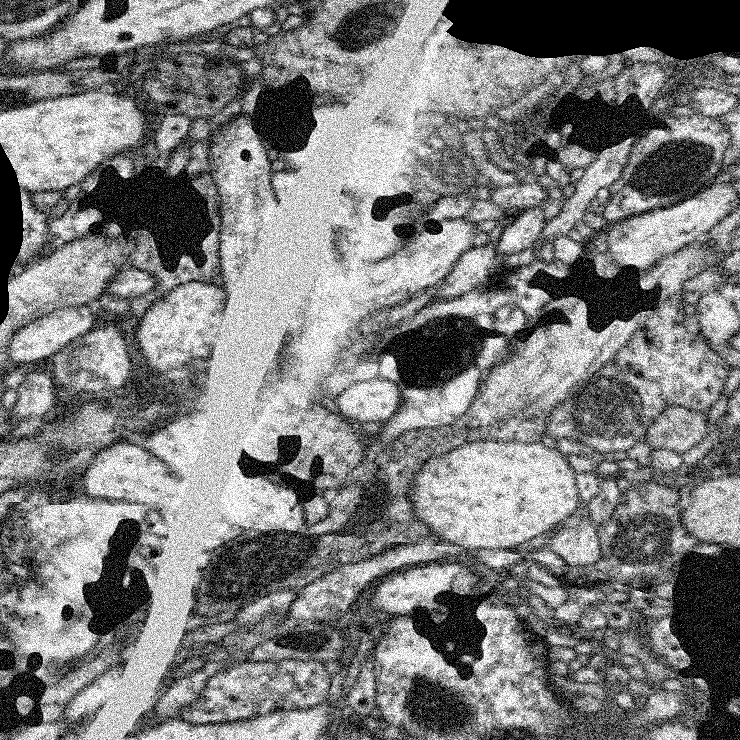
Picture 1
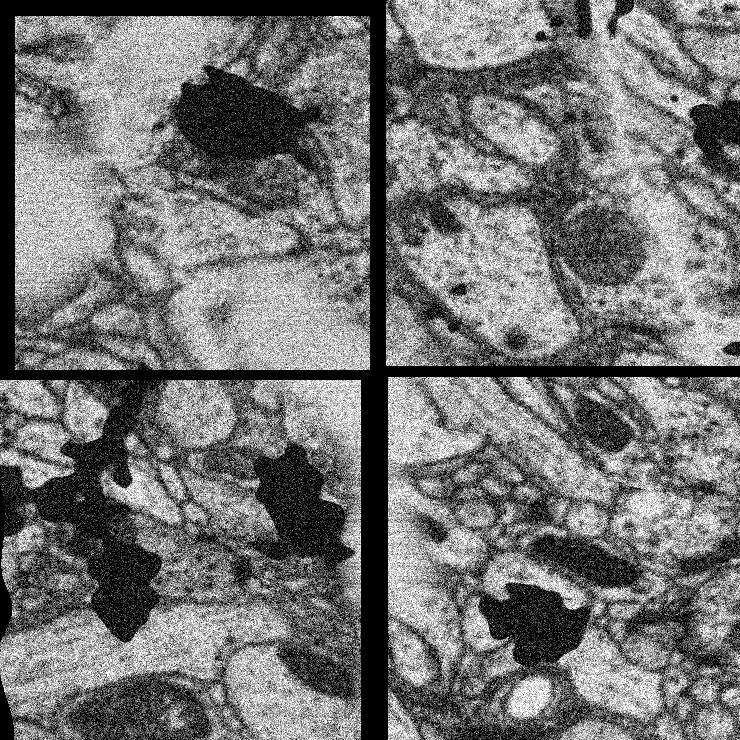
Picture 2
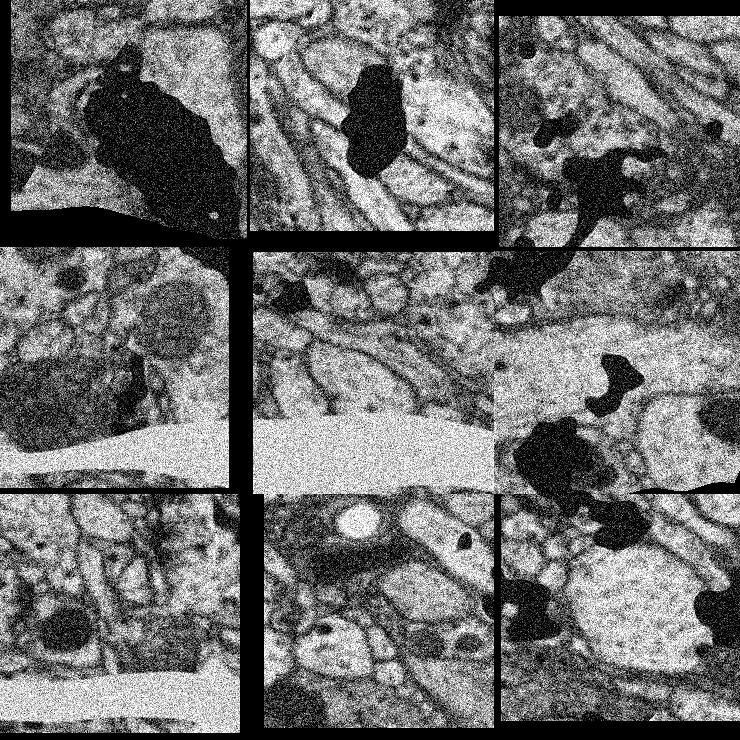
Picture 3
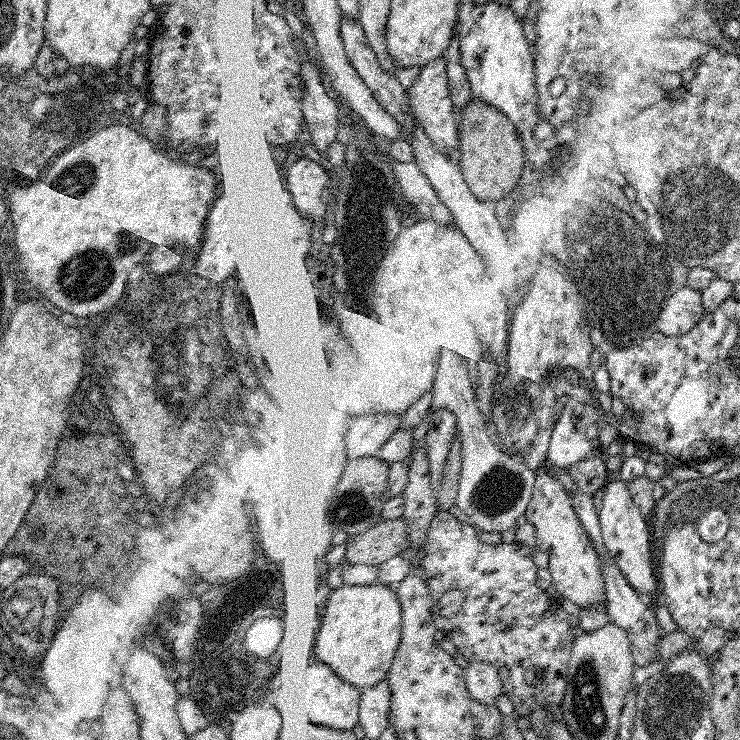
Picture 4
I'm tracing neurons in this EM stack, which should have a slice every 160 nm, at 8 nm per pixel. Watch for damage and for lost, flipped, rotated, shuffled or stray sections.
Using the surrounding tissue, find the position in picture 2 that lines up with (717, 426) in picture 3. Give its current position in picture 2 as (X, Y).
(315, 680)

